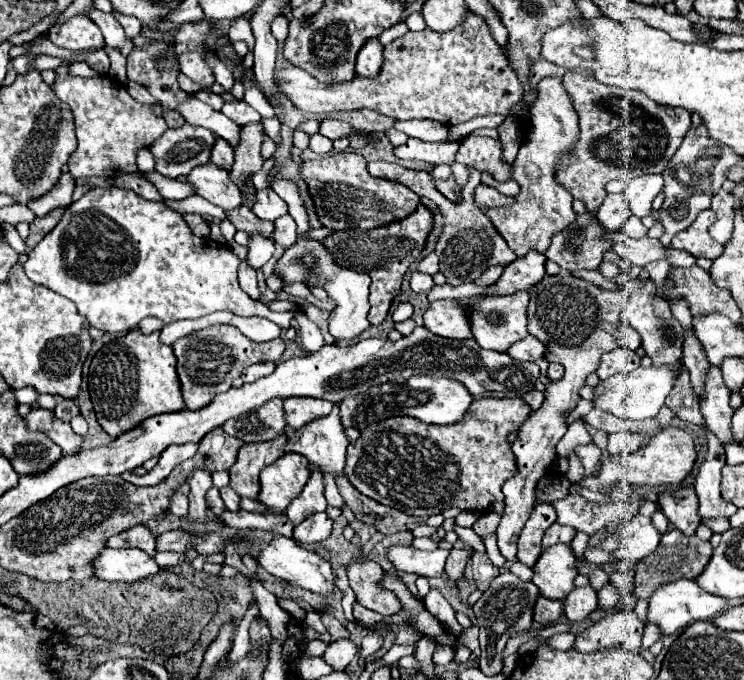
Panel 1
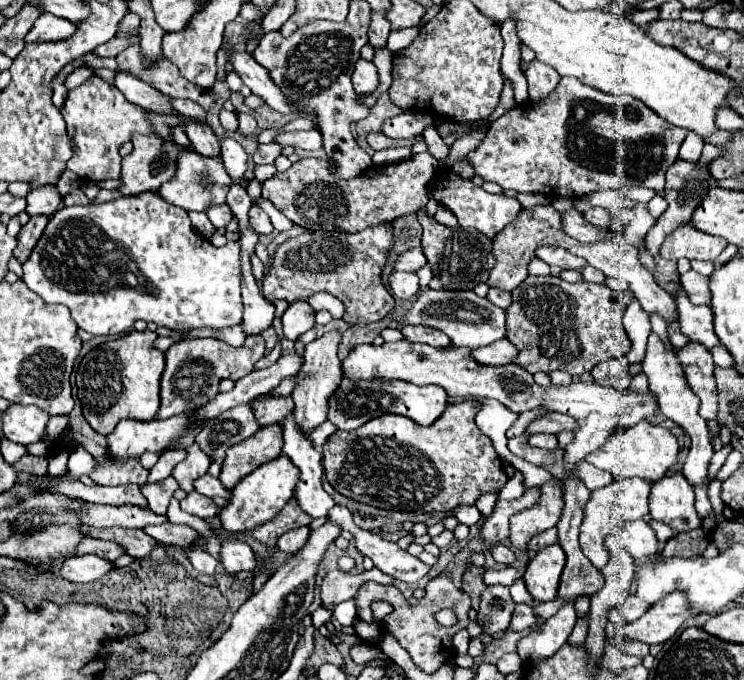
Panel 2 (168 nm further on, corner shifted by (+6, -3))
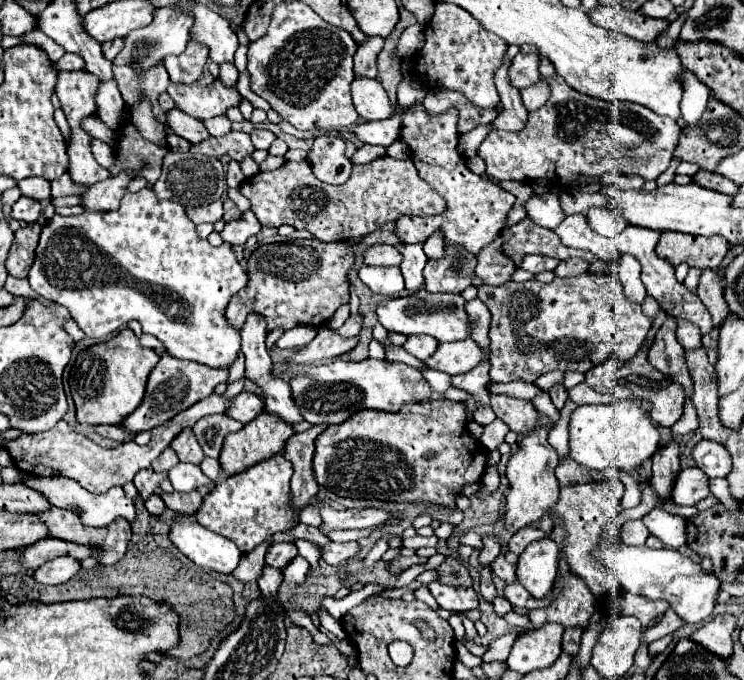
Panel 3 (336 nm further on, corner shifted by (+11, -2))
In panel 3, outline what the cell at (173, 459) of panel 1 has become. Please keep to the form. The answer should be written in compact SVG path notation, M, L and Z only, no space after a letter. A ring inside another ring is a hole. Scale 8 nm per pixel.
M167 448L155 462L153 462L153 470L155 472L169 472L173 466L177 466L179 464L179 458L177 458L177 454L171 450L171 448Z

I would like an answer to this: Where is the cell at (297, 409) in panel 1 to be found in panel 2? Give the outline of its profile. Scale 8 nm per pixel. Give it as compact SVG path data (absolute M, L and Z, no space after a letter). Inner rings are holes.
M264 395L262 399L258 397L252 403L252 413L262 427L282 423L282 415L286 415L286 411L292 411L292 409L294 409L294 401L290 397L268 397L268 395Z

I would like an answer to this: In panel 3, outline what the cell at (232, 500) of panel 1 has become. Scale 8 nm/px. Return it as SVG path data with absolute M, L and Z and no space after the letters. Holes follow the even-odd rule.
M177 464L169 470L169 482L177 492L189 492L197 490L199 486L213 486L215 482L207 478L199 466L195 464Z

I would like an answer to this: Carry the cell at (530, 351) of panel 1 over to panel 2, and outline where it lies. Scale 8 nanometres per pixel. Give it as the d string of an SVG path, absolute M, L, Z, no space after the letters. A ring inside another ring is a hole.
M500 339L492 345L470 351L470 357L480 365L508 365L516 355L518 351L514 351L514 345L508 339Z

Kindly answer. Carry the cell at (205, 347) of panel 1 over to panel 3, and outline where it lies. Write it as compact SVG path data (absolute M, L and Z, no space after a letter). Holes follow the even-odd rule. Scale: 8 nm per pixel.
M165 352L149 374L149 382L147 382L147 390L145 390L145 398L141 406L133 414L129 414L129 418L125 418L121 424L133 432L151 430L159 424L165 424L167 420L177 416L181 410L187 410L201 398L207 398L209 394L213 394L217 384L227 380L229 380L229 370L201 366L199 362L185 362L179 358L171 358L171 354Z

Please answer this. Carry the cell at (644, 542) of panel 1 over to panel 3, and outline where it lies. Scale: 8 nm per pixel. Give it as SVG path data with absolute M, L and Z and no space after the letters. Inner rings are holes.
M629 520L621 526L621 538L627 546L643 546L649 538L649 530L641 520Z

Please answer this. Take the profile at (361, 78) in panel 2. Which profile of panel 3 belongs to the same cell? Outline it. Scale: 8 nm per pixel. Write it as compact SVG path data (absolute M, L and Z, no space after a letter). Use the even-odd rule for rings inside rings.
M355 78L351 94L359 116L365 120L383 120L393 114L387 92L375 78Z

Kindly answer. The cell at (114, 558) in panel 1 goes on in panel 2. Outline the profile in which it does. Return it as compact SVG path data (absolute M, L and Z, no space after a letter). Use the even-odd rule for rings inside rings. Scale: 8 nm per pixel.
M82 555L82 557L70 557L60 567L60 577L74 581L74 583L90 583L100 577L104 577L114 565L106 559L98 559L96 555Z

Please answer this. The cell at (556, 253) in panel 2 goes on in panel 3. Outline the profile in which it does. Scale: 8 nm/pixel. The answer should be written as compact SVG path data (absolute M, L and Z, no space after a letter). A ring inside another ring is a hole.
M529 254L529 256L523 258L521 268L539 274L539 272L543 272L543 270L555 270L559 264L561 264L559 258L545 258L545 256L541 256L541 254Z

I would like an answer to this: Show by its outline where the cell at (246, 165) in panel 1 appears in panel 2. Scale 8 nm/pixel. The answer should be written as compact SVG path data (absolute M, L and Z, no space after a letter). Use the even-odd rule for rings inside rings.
M238 113L238 119L240 119L240 129L244 135L256 135L258 133L258 127L256 127L256 119L252 113Z

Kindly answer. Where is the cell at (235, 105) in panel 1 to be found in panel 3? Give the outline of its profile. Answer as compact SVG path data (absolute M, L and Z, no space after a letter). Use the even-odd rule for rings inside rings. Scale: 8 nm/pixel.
M221 116L221 118L213 118L213 120L205 120L203 122L205 128L209 130L211 136L225 136L231 132L231 122L227 116Z

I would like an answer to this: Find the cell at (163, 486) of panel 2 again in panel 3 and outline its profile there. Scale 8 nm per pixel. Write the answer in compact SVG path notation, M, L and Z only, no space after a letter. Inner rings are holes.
M147 468L147 470L141 470L141 472L135 476L133 484L135 484L141 500L147 500L151 494L155 494L155 490L159 488L159 484L161 484L165 478L167 478L165 472L153 472L151 468Z

